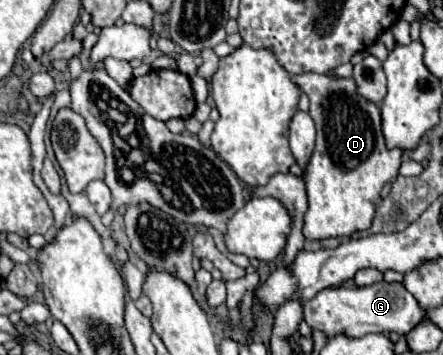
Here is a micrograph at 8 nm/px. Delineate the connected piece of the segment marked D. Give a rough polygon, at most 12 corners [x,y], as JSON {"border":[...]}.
{"border":[[298,74],[316,150],[306,240],[366,230],[398,176],[356,80]]}

